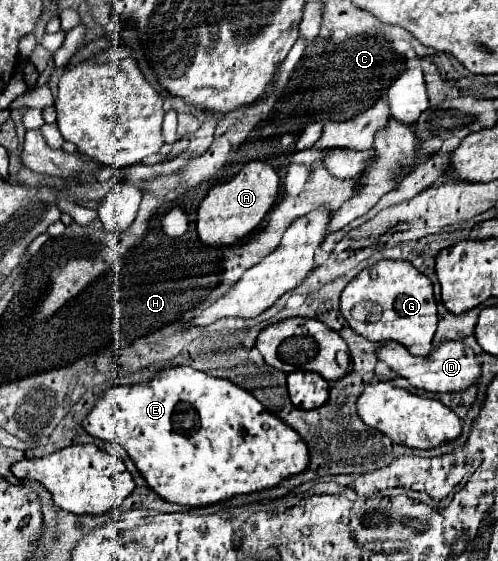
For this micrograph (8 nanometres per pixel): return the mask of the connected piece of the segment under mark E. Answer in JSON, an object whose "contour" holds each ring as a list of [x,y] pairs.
{"contour":[[[189,366],[159,370],[149,384],[111,388],[97,400],[91,414],[83,420],[83,428],[95,438],[121,444],[147,484],[163,500],[195,508],[211,506],[237,494],[275,488],[283,480],[307,470],[309,462],[307,444],[299,438],[297,430],[275,418],[253,394],[229,380],[209,376]]]}

